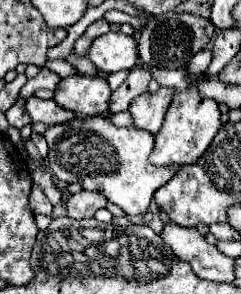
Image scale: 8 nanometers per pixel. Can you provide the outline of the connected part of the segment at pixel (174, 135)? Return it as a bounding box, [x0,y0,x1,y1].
[149,68,221,166]

